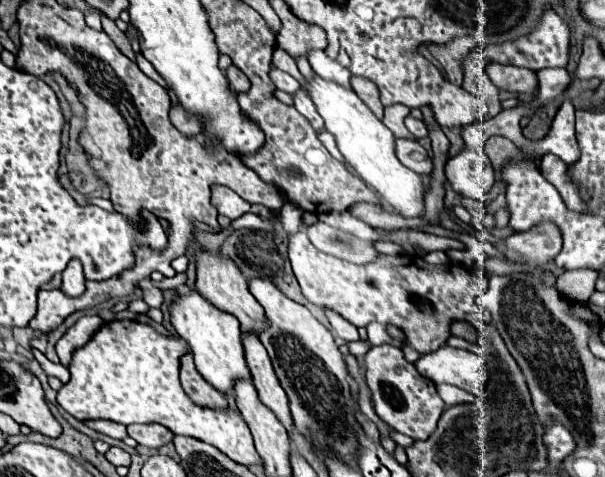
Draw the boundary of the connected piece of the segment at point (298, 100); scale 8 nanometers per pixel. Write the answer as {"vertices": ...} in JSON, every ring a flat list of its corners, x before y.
{"vertices":[[300,88,300,90,296,90,296,92,292,94,292,98,294,98,296,110,298,110,302,116,306,116,306,118,310,120,310,124,314,126,314,130,316,130,316,132,322,130,322,128,324,128,324,122,322,122,320,114,316,114,316,106,314,106,312,98,308,96,308,92]]}

